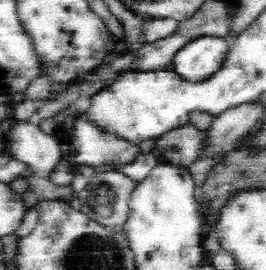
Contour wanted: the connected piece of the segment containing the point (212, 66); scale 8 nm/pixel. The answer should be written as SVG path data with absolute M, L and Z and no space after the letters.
M219 36L196 37L177 51L170 70L190 82L207 79L223 63L228 44Z

